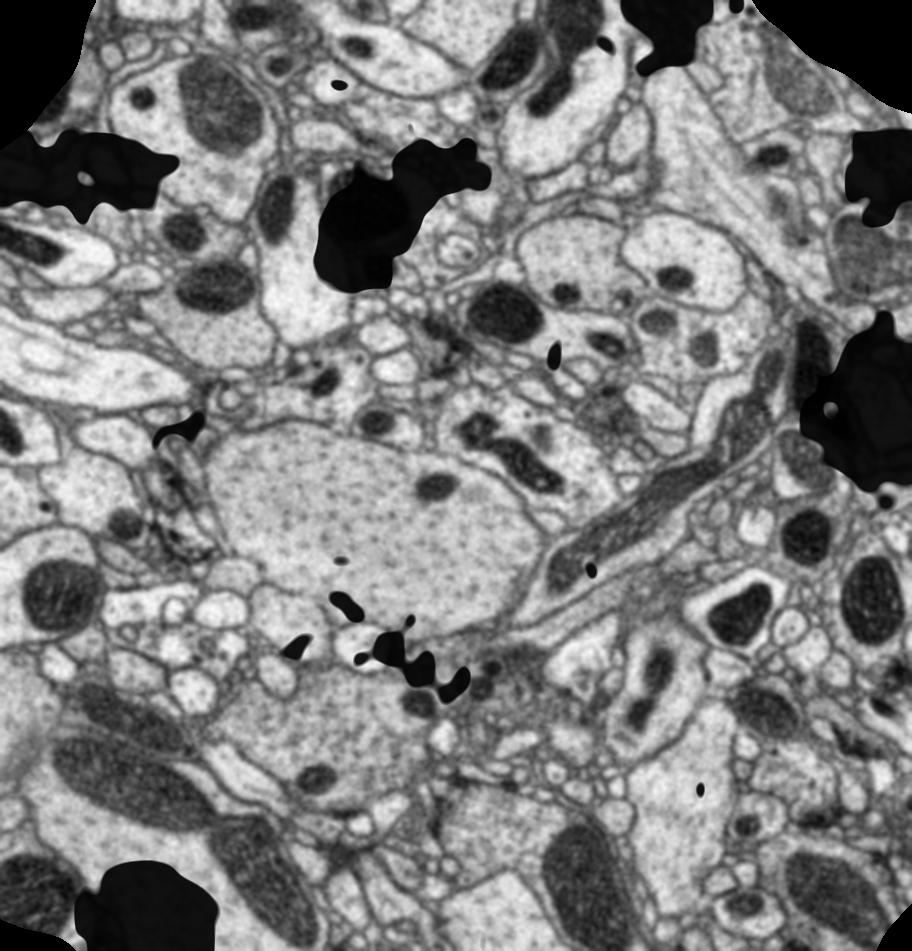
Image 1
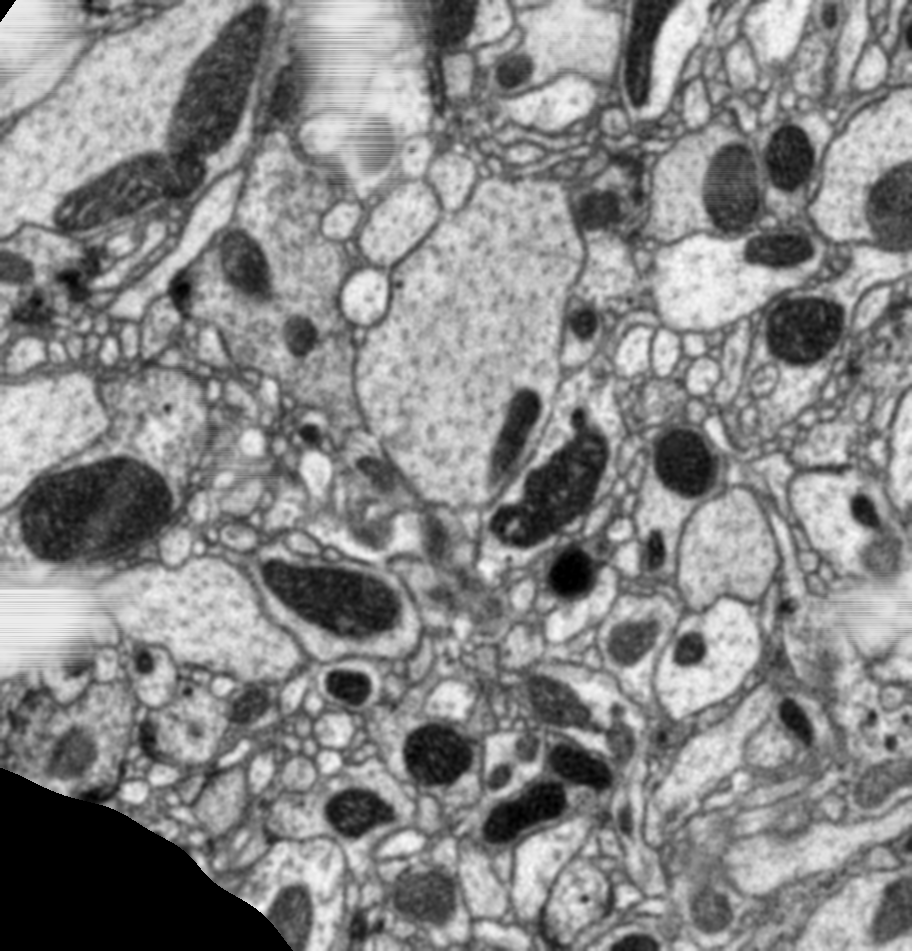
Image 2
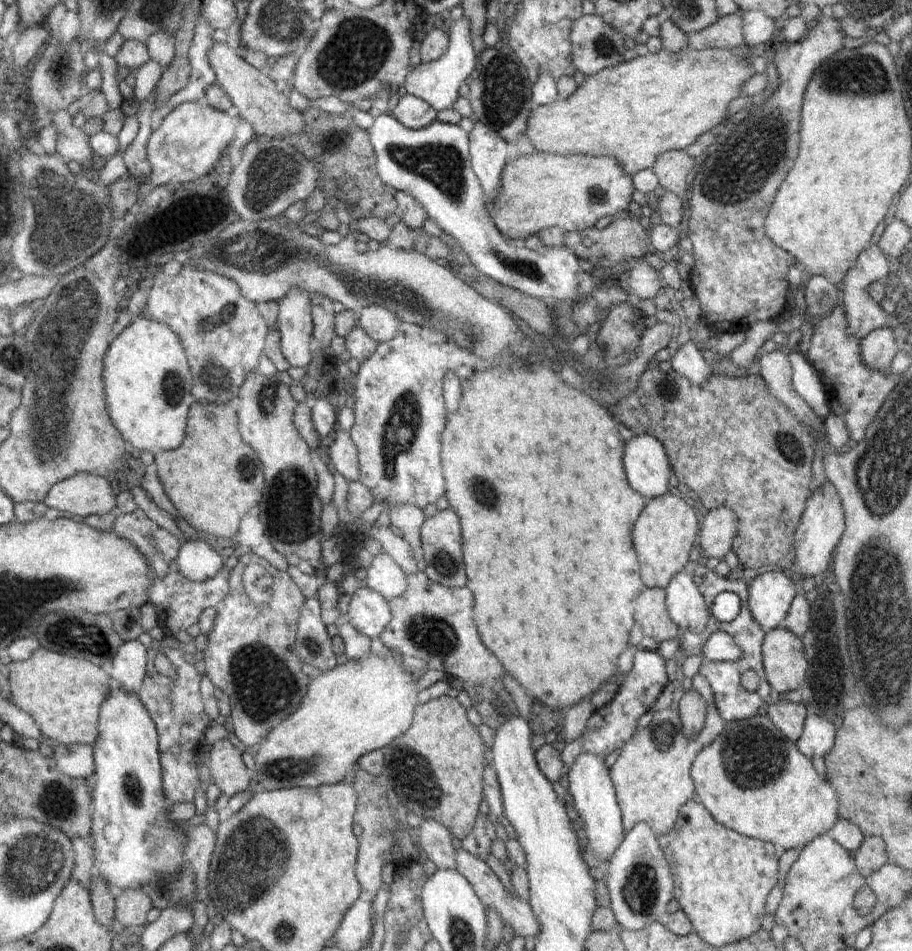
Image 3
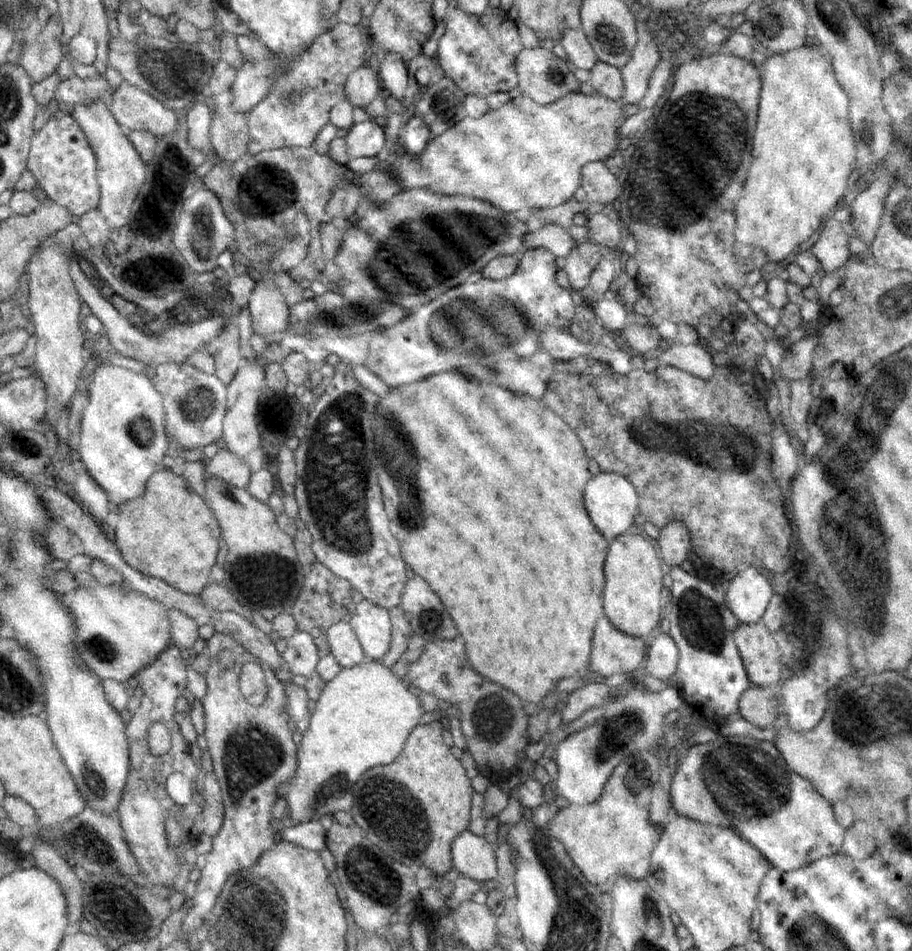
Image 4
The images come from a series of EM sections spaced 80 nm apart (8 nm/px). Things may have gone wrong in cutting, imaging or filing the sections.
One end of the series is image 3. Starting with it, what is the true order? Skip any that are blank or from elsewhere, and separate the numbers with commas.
3, 1, 2, 4

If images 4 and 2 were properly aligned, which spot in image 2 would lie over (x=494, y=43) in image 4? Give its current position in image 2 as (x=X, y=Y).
(x=166, y=723)

